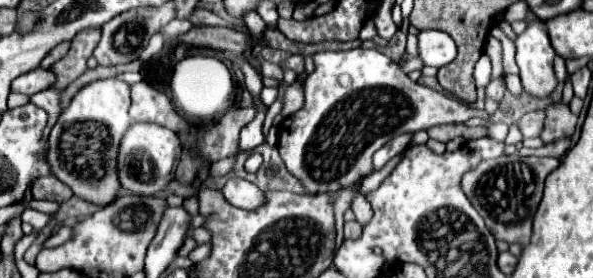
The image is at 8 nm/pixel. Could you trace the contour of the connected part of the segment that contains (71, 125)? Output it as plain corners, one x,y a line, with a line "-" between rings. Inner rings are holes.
111,77
97,79
81,87
71,103
61,111
49,135
49,163
53,175
69,185
73,193
85,201
107,205
113,201
119,179
115,175
115,159
119,153
119,139
127,131
129,119
129,83

